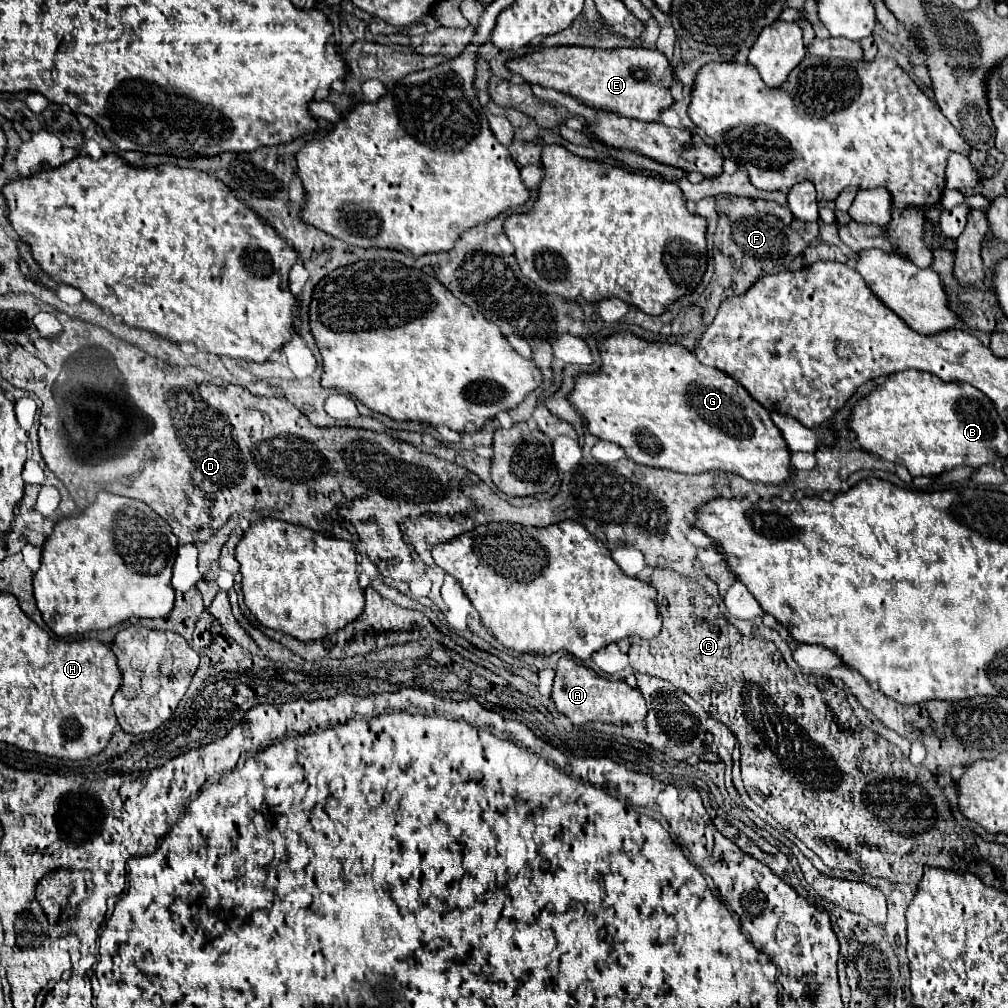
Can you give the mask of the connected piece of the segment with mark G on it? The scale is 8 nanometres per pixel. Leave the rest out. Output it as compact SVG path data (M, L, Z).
M630 331L598 341L598 349L602 367L596 373L576 375L574 389L568 395L568 401L584 417L592 435L620 445L626 457L640 465L654 465L678 473L726 471L758 483L782 483L790 477L790 453L780 429L772 423L768 411L732 377L702 365L692 351L678 343L650 343Z

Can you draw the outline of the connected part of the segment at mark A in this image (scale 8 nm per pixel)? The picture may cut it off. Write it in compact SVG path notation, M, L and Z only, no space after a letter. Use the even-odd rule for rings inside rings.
M562 657L556 667L556 679L552 685L552 701L558 711L564 713L574 725L588 721L602 723L634 723L646 717L646 703L638 689L626 685L626 681L610 681L600 677L590 667L574 663L570 657Z

